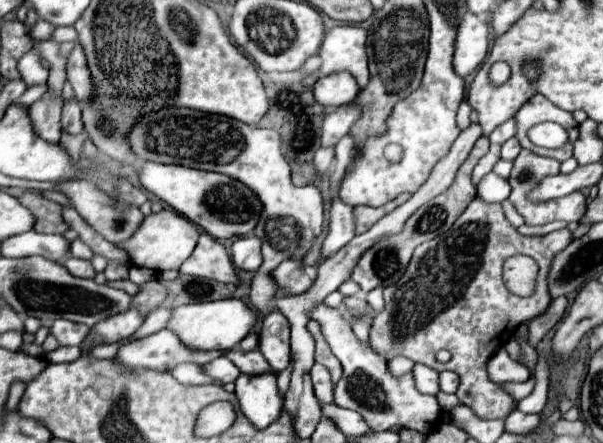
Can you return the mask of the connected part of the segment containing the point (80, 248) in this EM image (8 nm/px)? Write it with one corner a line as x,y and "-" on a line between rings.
79,237
71,241
69,251
71,251
73,257
79,257
79,259
91,259
91,257
93,257
93,251
91,251
91,249
89,249
89,247
79,239

